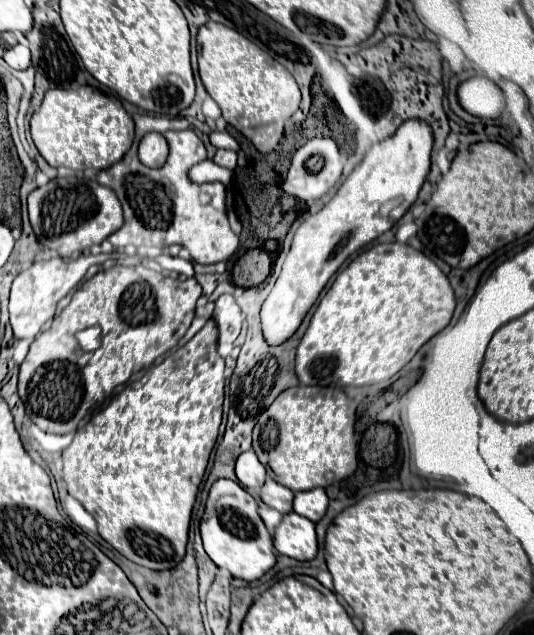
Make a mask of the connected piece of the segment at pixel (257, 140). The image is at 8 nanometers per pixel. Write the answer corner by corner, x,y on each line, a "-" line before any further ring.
218,22
204,24
196,40
200,78
206,92
220,106
224,120
242,132
256,150
268,154
280,138
284,122
298,110
300,90
294,76
240,32

